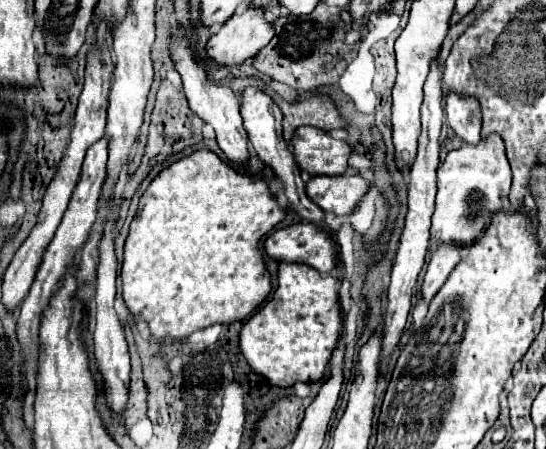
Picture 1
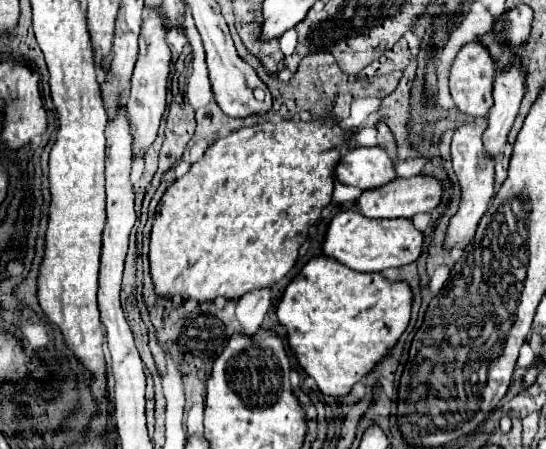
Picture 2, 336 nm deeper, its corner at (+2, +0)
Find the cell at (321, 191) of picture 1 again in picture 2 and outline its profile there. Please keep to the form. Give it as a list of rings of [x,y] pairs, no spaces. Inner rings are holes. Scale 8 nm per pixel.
[[[417,175],[417,177],[409,177],[409,179],[397,177],[395,181],[379,187],[375,191],[365,191],[359,197],[359,211],[367,217],[391,217],[391,219],[413,217],[417,213],[433,211],[441,203],[441,195],[443,195],[441,181],[431,175]]]

